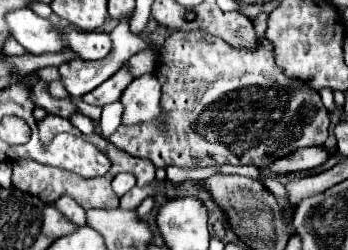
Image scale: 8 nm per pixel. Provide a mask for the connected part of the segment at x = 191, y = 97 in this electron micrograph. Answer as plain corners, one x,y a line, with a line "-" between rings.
259,16
253,24
255,24
255,30
257,30
257,36
259,36
259,48
257,50
247,50
247,48
233,48
229,46
227,42
223,42
221,38
215,38
203,30
193,30
193,32
173,32
167,36
165,44
159,48
159,64
157,67
156,77
158,78
161,89
160,104
162,107
163,115
167,121
167,127
158,126
157,121
153,120
142,124
141,126
119,126
117,132
111,134
111,142
125,150
127,154
131,156
137,156
137,158
149,158
157,168
165,168
165,166
179,166
179,168
201,168
201,166
215,166
215,164
253,164
253,166
261,166
269,160
275,160
275,158
281,158
281,156
287,156
291,154
291,150
297,150
297,148
305,148
305,146
323,146
323,142
327,140
327,130
329,130
329,112
327,108
323,106
321,102
321,96
311,90
309,86
305,86
301,80
295,80
295,78
287,78
283,74
283,70
275,64
275,56
273,56
273,46
267,42
265,38
265,28
267,28
267,16

